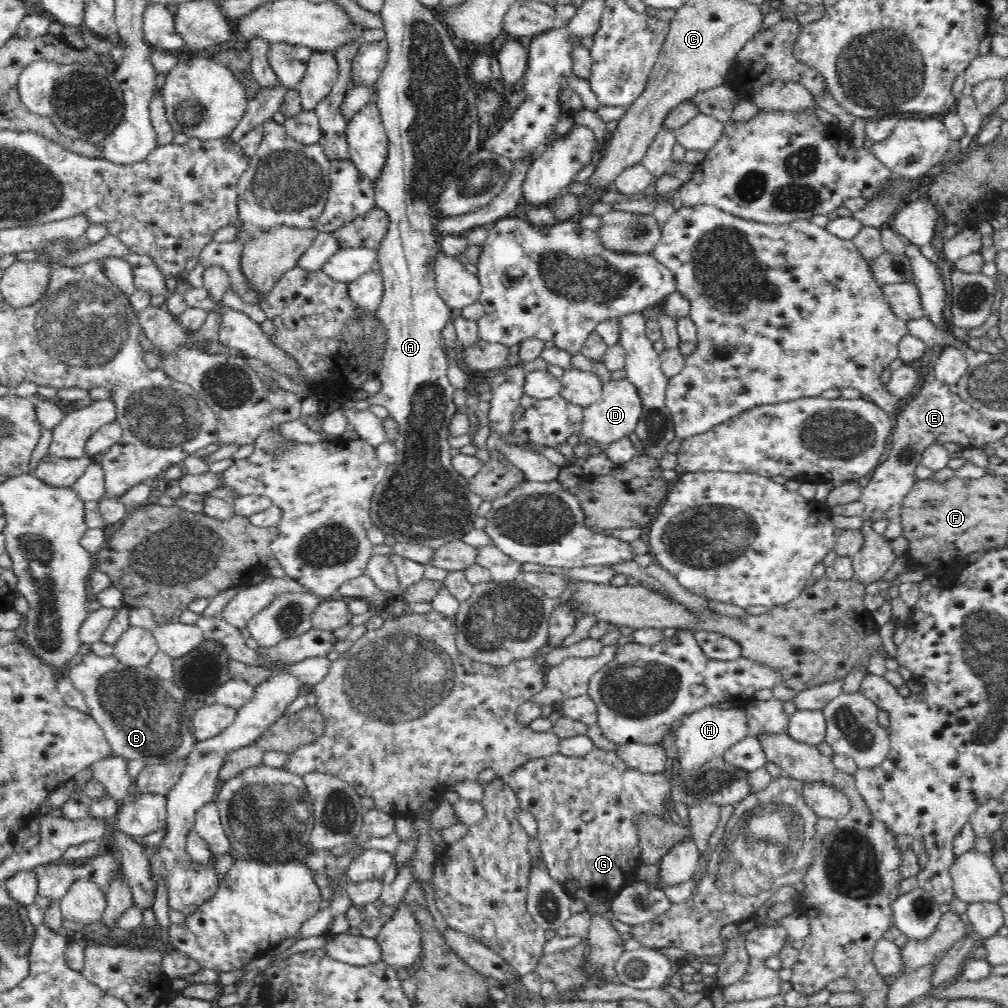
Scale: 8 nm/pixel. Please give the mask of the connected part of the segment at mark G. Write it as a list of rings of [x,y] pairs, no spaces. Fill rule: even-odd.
[[[596,747],[582,757],[566,757],[557,753],[530,760],[514,770],[506,781],[517,794],[521,809],[532,813],[536,819],[537,838],[550,876],[560,881],[573,899],[583,900],[586,907],[598,900],[608,900],[612,894],[618,894],[622,886],[637,880],[636,866],[640,866],[642,861],[638,816],[665,817],[664,800],[670,800],[670,780],[662,772],[642,773],[625,764],[616,752]]]

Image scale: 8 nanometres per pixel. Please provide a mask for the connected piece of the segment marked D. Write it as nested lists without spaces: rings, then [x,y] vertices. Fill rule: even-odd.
[[[612,379],[608,384],[604,384],[601,399],[583,410],[580,431],[586,438],[608,446],[634,432],[642,414],[644,414],[644,410],[641,396],[634,384],[628,379]]]

